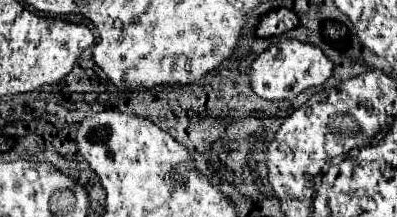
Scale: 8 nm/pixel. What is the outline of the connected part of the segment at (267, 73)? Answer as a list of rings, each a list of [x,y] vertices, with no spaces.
[[[285,39],[273,47],[261,51],[251,65],[251,87],[263,99],[293,99],[301,91],[313,85],[323,85],[333,73],[331,61],[323,51],[311,43],[301,43],[297,39]]]

